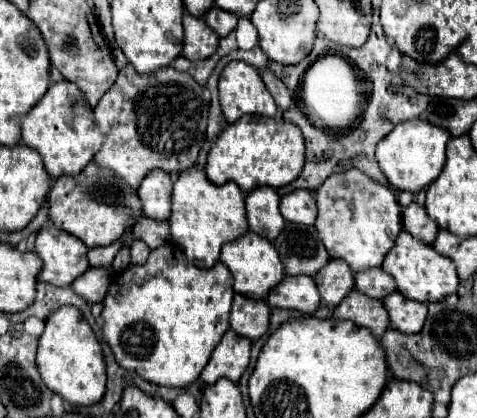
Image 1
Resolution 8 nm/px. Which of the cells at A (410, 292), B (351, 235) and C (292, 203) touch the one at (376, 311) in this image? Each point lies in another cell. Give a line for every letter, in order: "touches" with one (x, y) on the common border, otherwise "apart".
A: apart
B: apart
C: apart

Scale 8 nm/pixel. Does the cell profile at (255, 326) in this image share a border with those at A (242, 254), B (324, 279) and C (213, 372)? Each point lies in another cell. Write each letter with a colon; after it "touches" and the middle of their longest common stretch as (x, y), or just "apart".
A: touches (248, 296)
B: apart
C: touches (240, 335)

